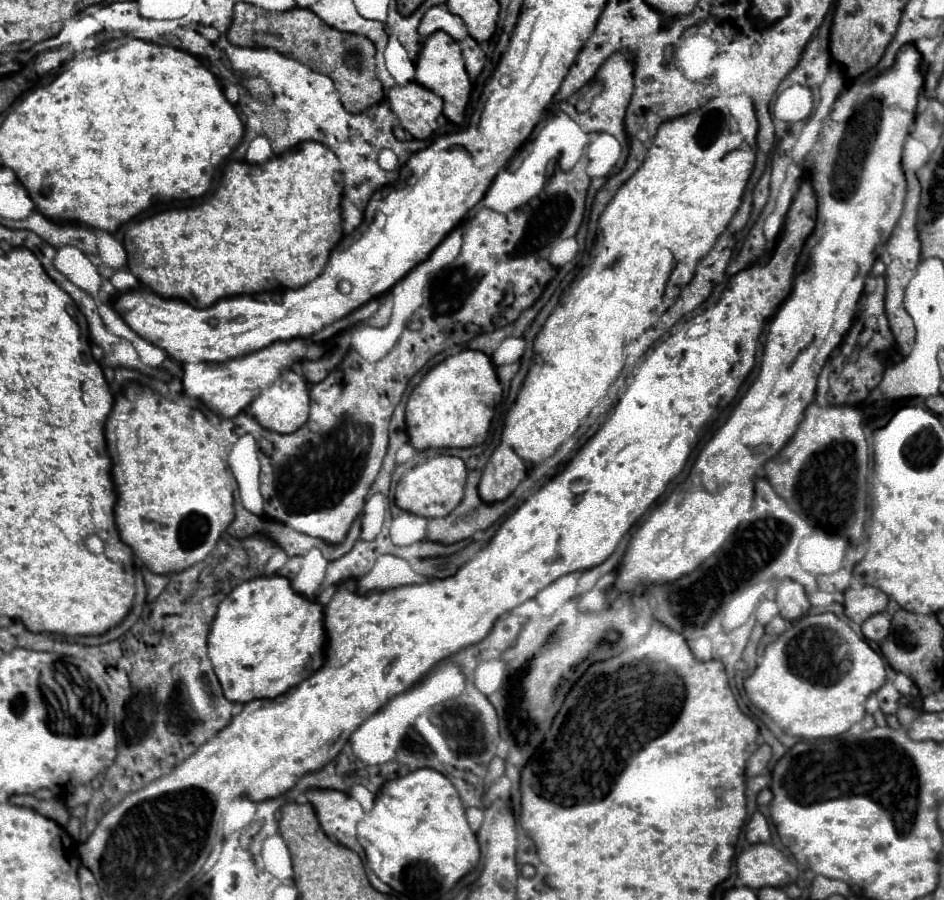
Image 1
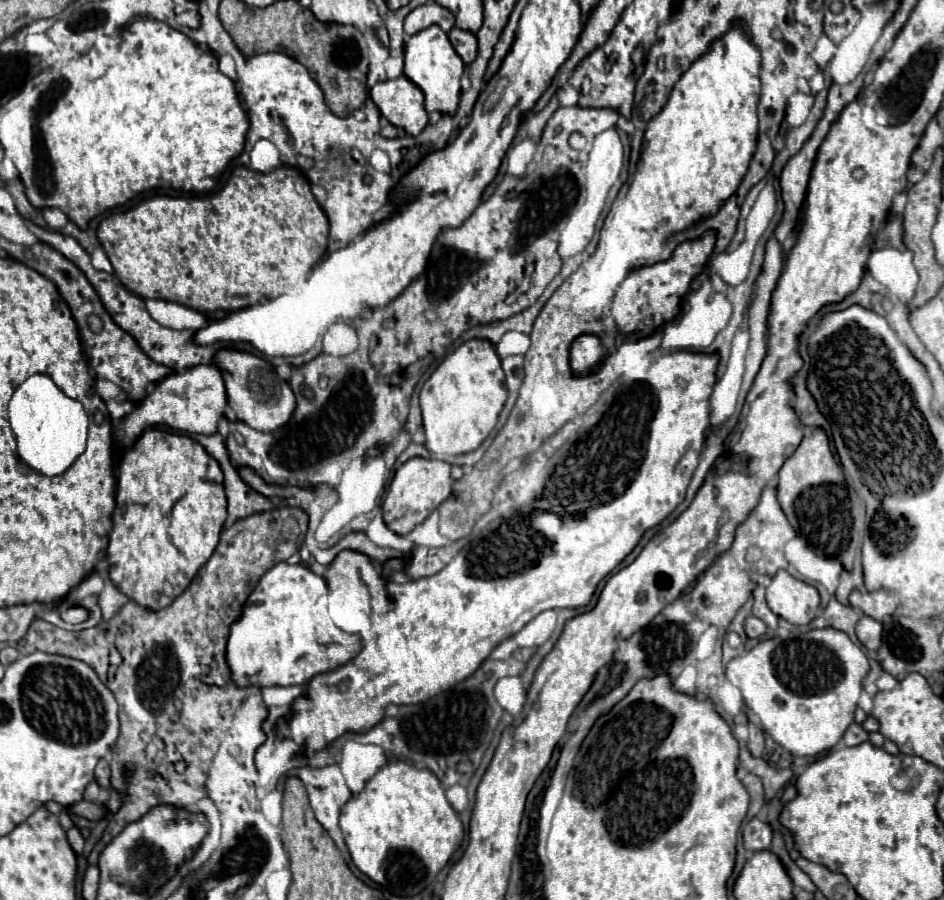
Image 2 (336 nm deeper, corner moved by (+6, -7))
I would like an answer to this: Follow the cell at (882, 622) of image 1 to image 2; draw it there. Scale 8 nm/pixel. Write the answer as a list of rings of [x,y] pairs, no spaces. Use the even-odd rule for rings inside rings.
[[[862,616],[856,624],[856,636],[868,650],[878,650],[882,644],[882,624],[874,618]]]

